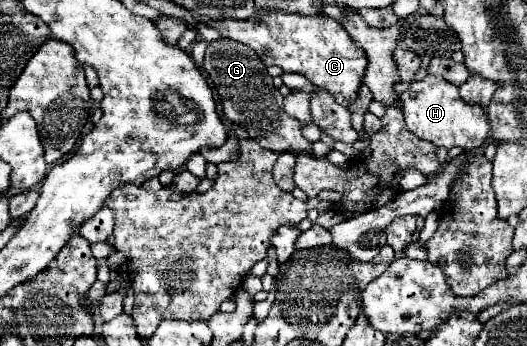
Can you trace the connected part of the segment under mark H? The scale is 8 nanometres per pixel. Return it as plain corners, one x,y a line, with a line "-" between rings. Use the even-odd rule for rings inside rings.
425,76
421,82
413,82
407,92
401,94
401,104
403,104
403,114
405,114
405,124
407,128
419,136
421,140
431,142
433,146
441,148
465,148
465,150
477,150
481,148
491,132
487,114
481,106
471,106
467,104
459,88
441,76

